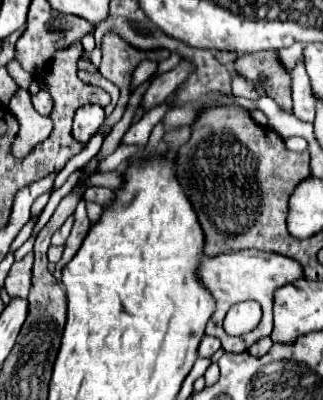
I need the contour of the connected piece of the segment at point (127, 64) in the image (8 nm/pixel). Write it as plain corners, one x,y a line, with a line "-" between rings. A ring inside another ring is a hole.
106,34
102,42
102,64
100,64
100,74
106,76
110,82
114,82
120,88
120,100
110,116
106,116
104,124
98,128
98,132
108,132
114,128
114,124
122,118
126,104
130,100
130,88
132,88
132,74
136,66
142,60
152,60
152,62
162,62
170,56
168,50
154,50
154,52
140,52
130,48
126,42
122,42
114,34

